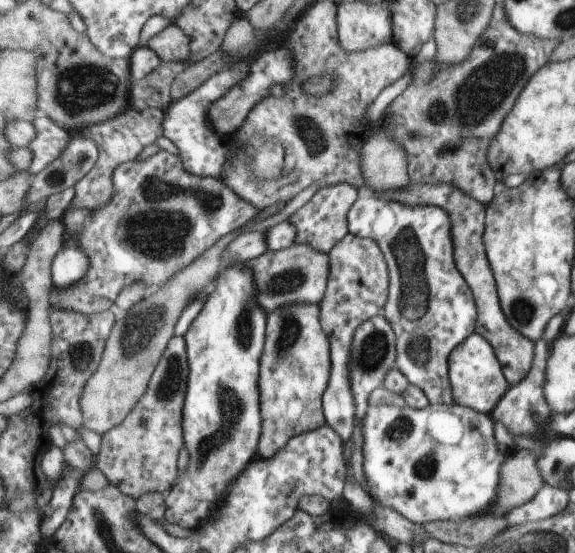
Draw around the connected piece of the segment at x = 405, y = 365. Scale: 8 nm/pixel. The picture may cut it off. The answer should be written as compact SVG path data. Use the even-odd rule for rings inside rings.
M362 190L358 191L347 213L347 224L348 234L373 240L384 257L388 271L388 292L381 314L395 334L395 367L405 376L409 385L425 394L429 404L453 404L448 382L448 355L458 343L474 333L476 309L471 290L456 268L449 213L437 206L400 204Z

